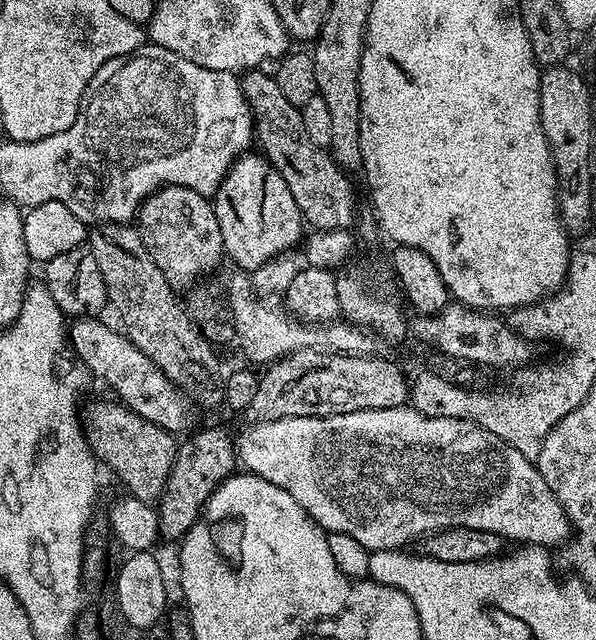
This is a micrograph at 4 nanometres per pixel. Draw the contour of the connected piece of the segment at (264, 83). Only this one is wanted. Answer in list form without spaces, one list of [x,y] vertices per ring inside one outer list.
[[[264,69],[243,72],[240,88],[252,114],[255,142],[258,147],[260,143],[259,150],[263,158],[274,169],[278,169],[278,173],[282,173],[282,181],[286,181],[286,186],[290,188],[305,224],[312,231],[342,231],[351,228],[356,222],[358,210],[358,202],[356,203],[356,197],[352,193],[352,183],[348,180],[351,178],[343,167],[336,164],[325,148],[310,141],[310,136],[302,125],[300,108],[286,101],[282,89],[278,89],[275,74],[268,72],[267,75]]]

